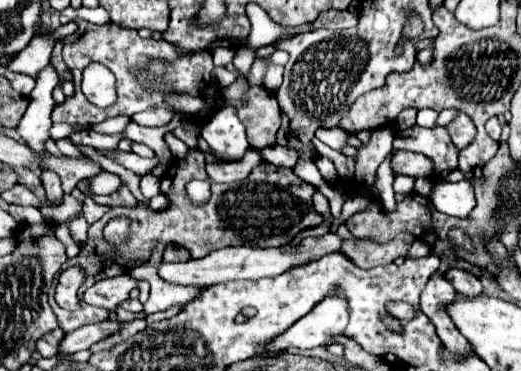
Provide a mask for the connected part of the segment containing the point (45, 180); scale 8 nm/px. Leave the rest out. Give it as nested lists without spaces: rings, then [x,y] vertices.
[[[44,170],[42,172],[42,186],[46,190],[46,196],[48,200],[54,204],[54,206],[60,206],[62,204],[62,198],[64,198],[64,192],[60,188],[60,178],[56,172],[50,172],[50,170]]]

